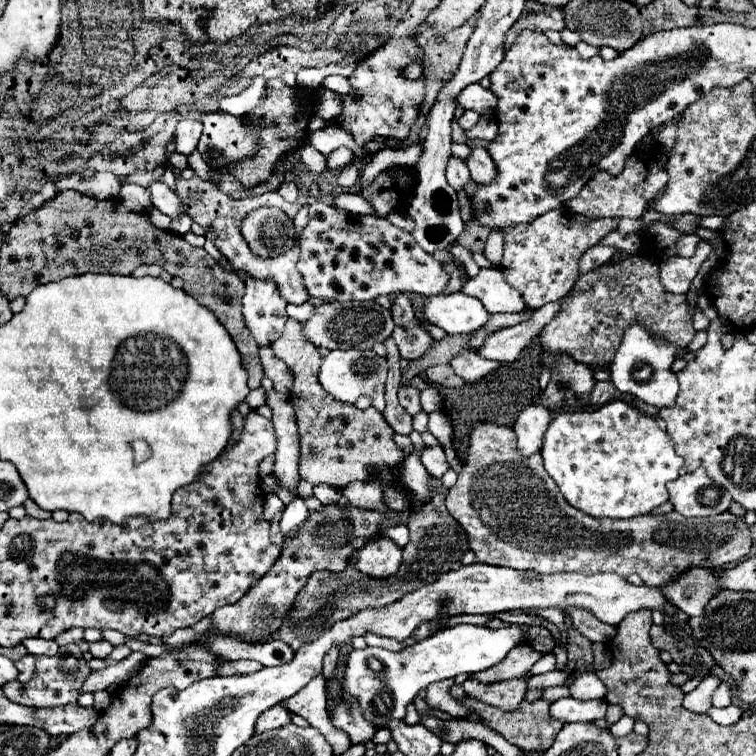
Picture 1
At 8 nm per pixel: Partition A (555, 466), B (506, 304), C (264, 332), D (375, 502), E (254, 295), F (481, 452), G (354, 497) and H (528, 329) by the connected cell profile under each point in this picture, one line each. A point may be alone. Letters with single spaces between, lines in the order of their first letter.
A
B
C E
D G
F
H

